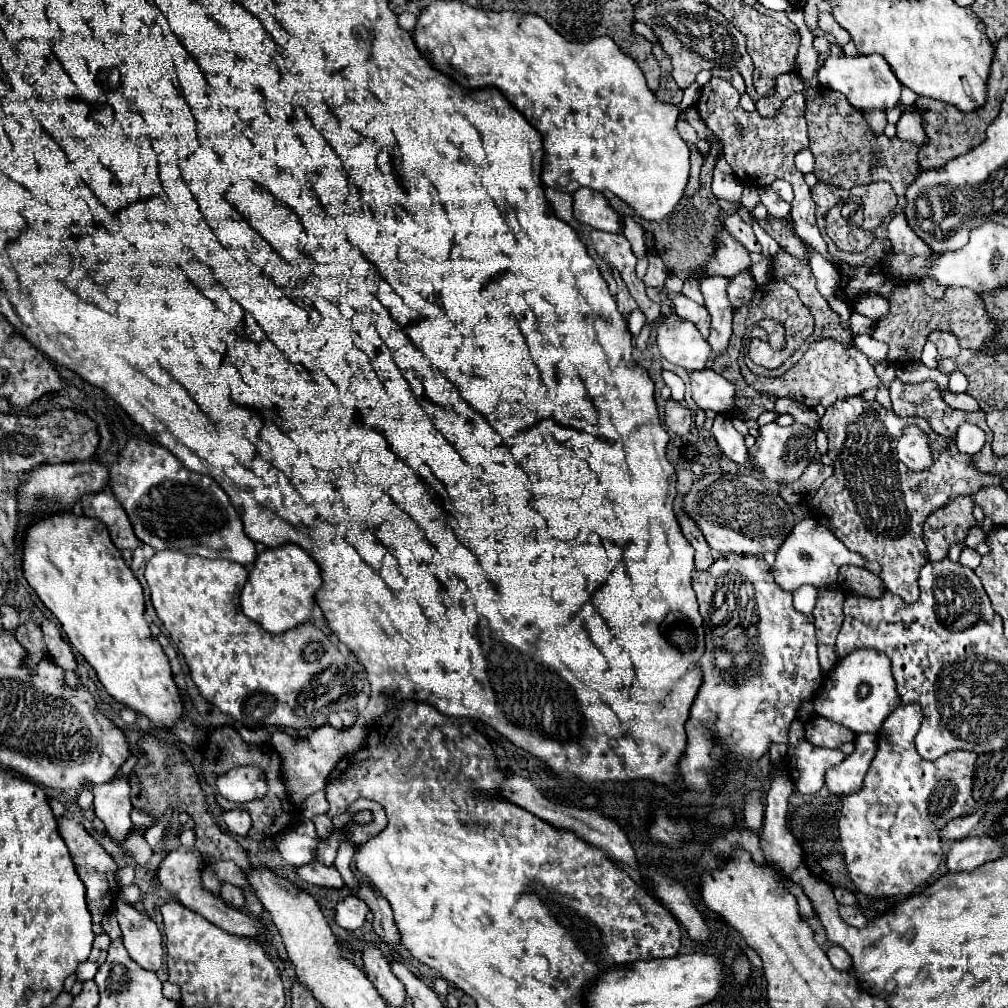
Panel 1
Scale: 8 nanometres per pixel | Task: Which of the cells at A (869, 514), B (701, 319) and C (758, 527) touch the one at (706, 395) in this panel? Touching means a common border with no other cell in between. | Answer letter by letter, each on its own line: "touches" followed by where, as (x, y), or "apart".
A: apart
B: apart
C: apart

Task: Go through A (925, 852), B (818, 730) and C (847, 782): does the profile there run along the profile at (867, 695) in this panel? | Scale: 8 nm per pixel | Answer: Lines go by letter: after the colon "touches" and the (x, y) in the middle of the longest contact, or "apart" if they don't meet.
A: touches (886, 718)
B: touches (835, 722)
C: touches (866, 732)

